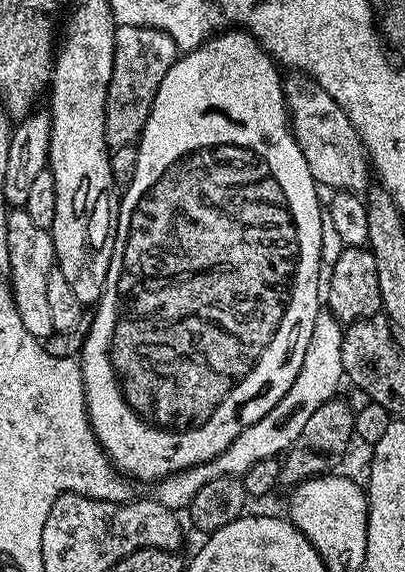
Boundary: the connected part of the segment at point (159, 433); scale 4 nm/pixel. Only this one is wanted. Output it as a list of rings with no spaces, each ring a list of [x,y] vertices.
[[[232,28],[226,32],[216,34],[203,42],[198,49],[192,49],[189,53],[181,53],[177,62],[169,68],[167,75],[163,75],[163,83],[159,83],[159,91],[155,95],[155,103],[151,107],[149,122],[145,124],[145,130],[141,132],[139,144],[137,145],[137,154],[139,163],[135,163],[135,179],[131,179],[129,185],[124,186],[123,196],[119,201],[119,212],[117,214],[117,238],[115,247],[111,255],[111,263],[107,271],[107,283],[101,293],[101,299],[95,306],[97,314],[93,317],[89,329],[84,334],[84,345],[79,354],[81,363],[81,374],[85,384],[85,410],[89,416],[89,422],[93,428],[93,434],[97,436],[97,441],[103,447],[103,451],[109,456],[110,463],[118,474],[124,475],[134,482],[150,481],[156,483],[164,481],[173,473],[184,473],[192,465],[202,465],[204,461],[210,461],[218,457],[238,435],[251,423],[259,423],[283,395],[295,383],[299,371],[303,367],[303,355],[307,355],[307,347],[313,338],[313,328],[315,319],[319,312],[317,306],[317,284],[323,281],[323,266],[321,264],[321,218],[323,216],[323,201],[317,198],[319,186],[313,180],[311,167],[307,167],[307,159],[303,159],[303,151],[299,151],[299,143],[293,138],[289,127],[289,110],[285,107],[285,86],[283,84],[283,73],[279,68],[278,62],[266,53],[265,48],[261,45],[256,37],[246,33],[244,29]]]

